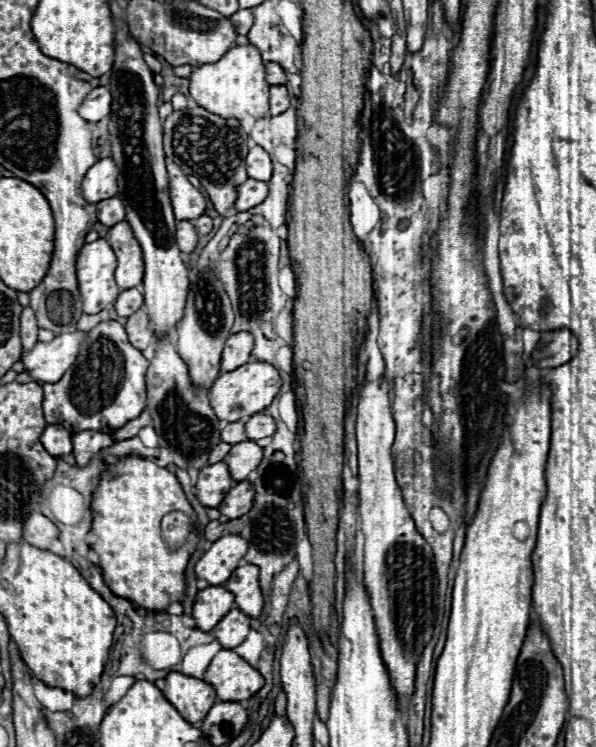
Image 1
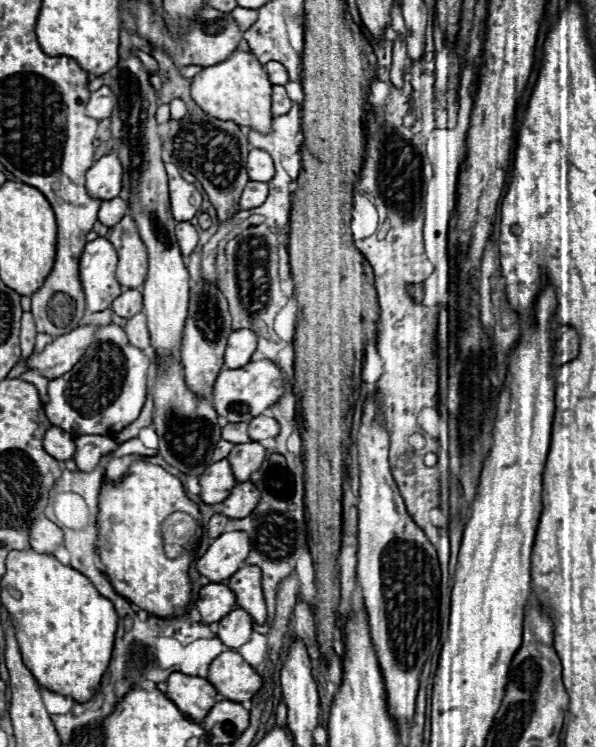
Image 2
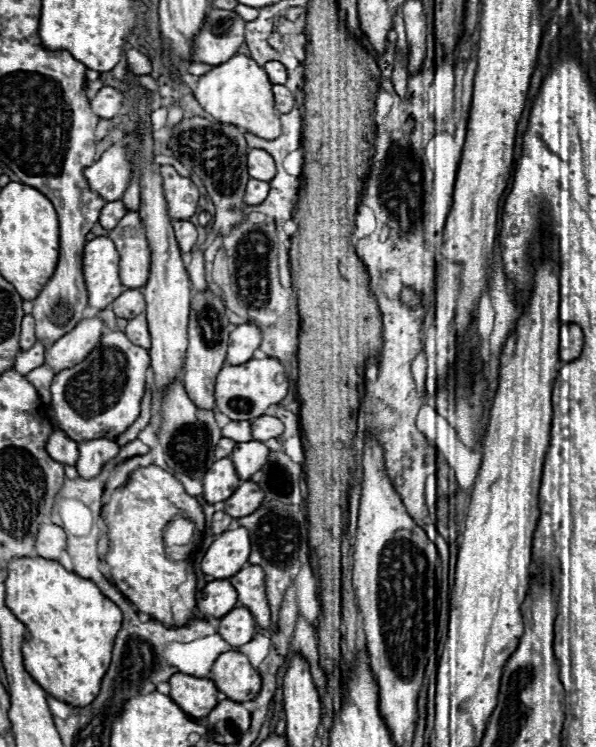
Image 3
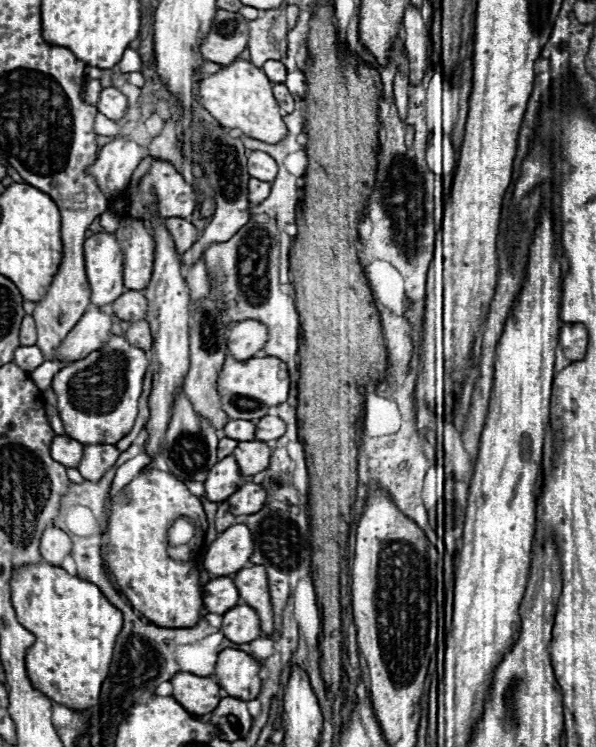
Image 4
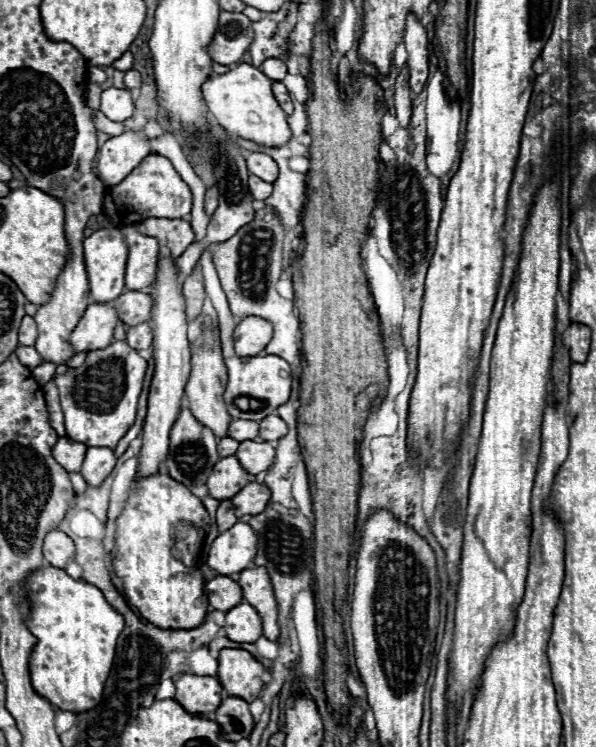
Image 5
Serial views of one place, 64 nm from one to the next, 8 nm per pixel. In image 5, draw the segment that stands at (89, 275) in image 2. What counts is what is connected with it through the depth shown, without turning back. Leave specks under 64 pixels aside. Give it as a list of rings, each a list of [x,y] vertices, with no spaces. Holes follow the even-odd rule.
[[[96,230],[84,240],[84,262],[94,302],[112,302],[124,292],[128,248],[120,230]]]

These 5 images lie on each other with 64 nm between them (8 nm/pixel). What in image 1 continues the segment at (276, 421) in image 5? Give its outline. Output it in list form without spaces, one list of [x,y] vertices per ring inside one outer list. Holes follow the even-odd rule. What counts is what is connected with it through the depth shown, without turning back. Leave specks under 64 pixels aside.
[[[254,414],[248,422],[246,422],[246,436],[248,440],[260,440],[260,438],[268,438],[276,432],[276,422],[272,420],[272,416],[266,414]]]

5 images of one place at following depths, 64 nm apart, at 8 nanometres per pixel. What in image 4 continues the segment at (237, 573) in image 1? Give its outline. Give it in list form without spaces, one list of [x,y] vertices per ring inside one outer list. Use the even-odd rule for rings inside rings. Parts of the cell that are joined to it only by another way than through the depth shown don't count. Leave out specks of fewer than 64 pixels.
[[[264,566],[242,568],[234,576],[234,584],[240,592],[240,598],[256,610],[262,632],[272,634],[274,632],[274,614],[272,614],[272,604],[270,604],[270,594],[268,594],[268,578],[266,578]]]

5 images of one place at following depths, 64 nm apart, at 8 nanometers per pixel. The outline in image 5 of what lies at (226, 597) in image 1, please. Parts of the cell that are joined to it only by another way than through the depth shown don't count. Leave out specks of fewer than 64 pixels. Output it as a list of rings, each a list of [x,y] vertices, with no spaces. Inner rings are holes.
[[[218,576],[206,584],[206,596],[212,610],[230,610],[242,602],[242,588],[228,576]]]

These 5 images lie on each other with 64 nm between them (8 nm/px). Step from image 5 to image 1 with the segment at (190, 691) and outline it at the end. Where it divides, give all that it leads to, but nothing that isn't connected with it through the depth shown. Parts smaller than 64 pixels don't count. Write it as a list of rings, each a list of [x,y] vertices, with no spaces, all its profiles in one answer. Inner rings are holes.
[[[170,672],[166,676],[164,696],[184,716],[184,720],[192,724],[200,722],[204,712],[208,712],[216,702],[216,692],[208,682],[180,672]]]

